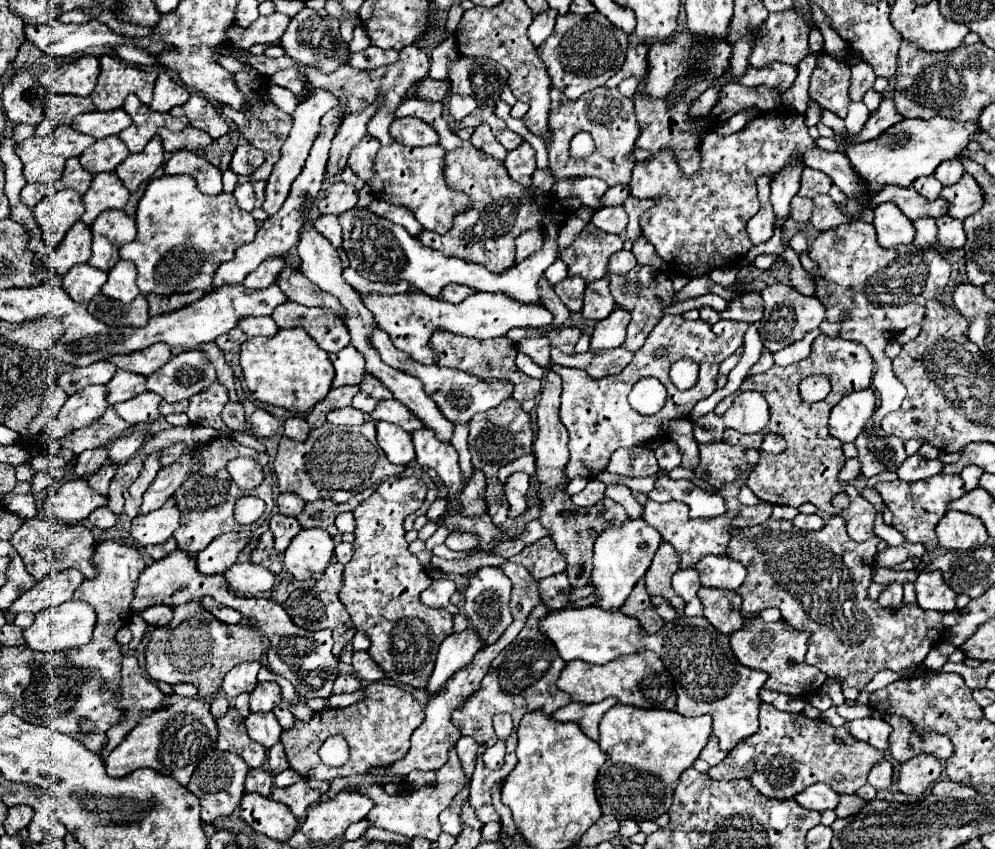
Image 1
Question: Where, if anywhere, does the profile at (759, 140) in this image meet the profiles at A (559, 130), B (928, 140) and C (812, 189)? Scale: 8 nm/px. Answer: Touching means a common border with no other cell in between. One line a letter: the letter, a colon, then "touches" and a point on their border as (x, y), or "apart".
A: touches (630, 174)
B: touches (852, 169)
C: touches (820, 171)

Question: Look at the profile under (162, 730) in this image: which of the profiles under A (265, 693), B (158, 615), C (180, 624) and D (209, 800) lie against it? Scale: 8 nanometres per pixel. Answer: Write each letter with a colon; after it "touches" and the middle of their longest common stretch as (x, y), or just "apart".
A: apart
B: apart
C: touches (203, 698)
D: touches (197, 766)

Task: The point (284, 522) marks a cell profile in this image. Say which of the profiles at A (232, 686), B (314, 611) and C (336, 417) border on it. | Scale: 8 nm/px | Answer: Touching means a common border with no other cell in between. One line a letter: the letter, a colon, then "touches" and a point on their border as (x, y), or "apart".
A: apart
B: apart
C: apart

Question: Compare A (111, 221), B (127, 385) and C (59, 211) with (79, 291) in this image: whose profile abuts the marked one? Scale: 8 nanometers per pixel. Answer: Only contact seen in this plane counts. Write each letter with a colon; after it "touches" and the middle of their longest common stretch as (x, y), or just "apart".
A: touches (96, 268)
B: apart
C: apart

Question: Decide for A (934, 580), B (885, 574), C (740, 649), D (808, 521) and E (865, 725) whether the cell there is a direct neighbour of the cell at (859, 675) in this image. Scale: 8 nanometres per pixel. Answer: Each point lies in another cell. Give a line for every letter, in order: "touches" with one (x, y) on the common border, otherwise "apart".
A: touches (929, 609)
B: touches (872, 574)
C: touches (806, 647)
D: touches (806, 529)
E: apart

